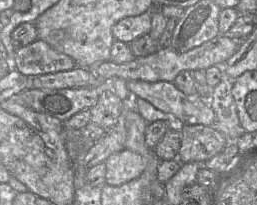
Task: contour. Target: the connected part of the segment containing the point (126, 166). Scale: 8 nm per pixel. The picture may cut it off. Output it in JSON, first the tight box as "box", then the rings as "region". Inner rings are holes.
{"box":[105,149,145,186],"region":[[[124,149],[110,155],[105,161],[105,183],[120,186],[138,178],[145,169],[144,159],[136,152]]]}

